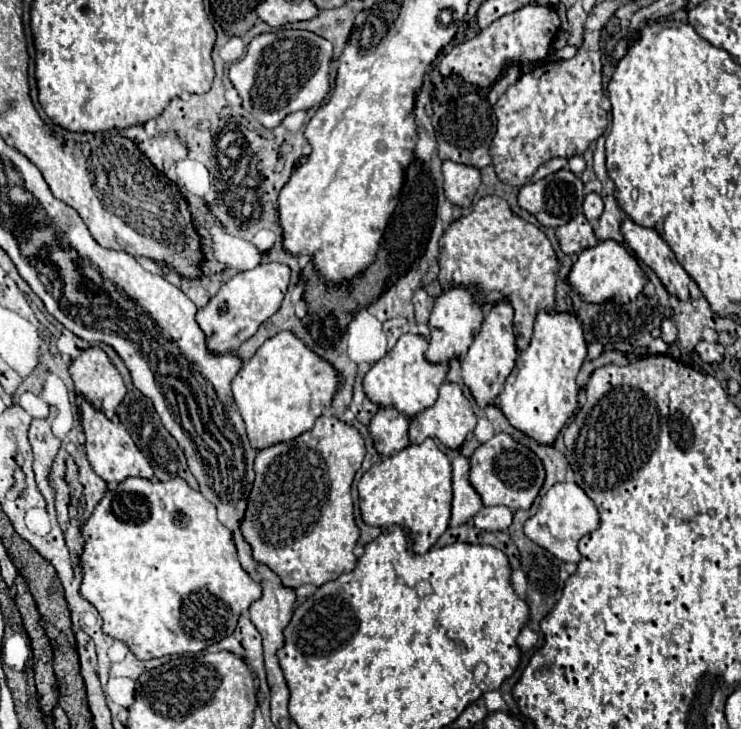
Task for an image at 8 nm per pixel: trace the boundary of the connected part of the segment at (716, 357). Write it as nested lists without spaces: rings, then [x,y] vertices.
[[[709,341],[697,343],[695,351],[697,351],[697,353],[701,355],[701,359],[707,361],[707,363],[721,363],[721,361],[723,361],[723,355],[725,355],[723,345],[721,345],[721,349],[719,349],[717,343],[709,343]]]

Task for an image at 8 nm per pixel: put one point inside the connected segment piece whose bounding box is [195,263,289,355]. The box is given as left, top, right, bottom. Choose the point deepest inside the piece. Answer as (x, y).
(234, 314)

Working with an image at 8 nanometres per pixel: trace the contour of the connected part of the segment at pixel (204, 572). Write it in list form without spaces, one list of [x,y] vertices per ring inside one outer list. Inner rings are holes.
[[[129,477],[125,481],[121,481],[119,485],[111,487],[105,497],[99,501],[99,505],[93,509],[93,513],[89,515],[89,519],[81,525],[81,537],[85,541],[83,551],[79,553],[79,565],[81,565],[81,589],[79,595],[83,599],[87,599],[101,615],[103,619],[103,631],[113,637],[123,641],[131,653],[141,659],[155,659],[155,657],[165,657],[165,655],[179,655],[179,653],[197,653],[203,651],[205,647],[217,643],[219,639],[223,639],[225,635],[231,635],[231,631],[235,631],[235,623],[241,615],[243,609],[247,609],[255,599],[259,599],[261,591],[259,591],[259,583],[255,583],[241,567],[239,559],[237,559],[237,551],[231,539],[231,531],[227,531],[227,527],[223,527],[217,519],[217,509],[213,503],[209,503],[201,491],[191,489],[187,483],[183,483],[183,479],[169,479],[169,481],[159,481],[159,479],[141,479],[141,477]]]

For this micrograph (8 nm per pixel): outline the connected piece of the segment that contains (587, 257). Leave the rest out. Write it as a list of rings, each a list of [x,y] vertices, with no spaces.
[[[611,239],[601,241],[591,249],[585,249],[579,255],[579,259],[573,263],[567,275],[567,281],[585,303],[605,303],[605,301],[629,303],[643,291],[647,283],[635,257],[631,257],[617,241],[611,241]]]

